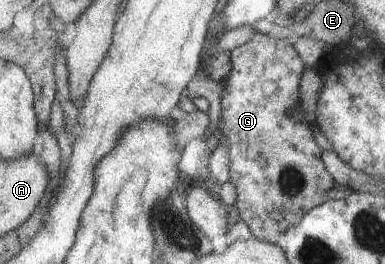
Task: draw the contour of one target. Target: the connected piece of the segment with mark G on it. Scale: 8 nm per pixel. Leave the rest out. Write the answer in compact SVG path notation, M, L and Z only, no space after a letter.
M255 33L248 43L238 46L235 50L231 51L231 64L233 67L230 75L223 82L225 86L222 100L224 126L223 136L221 138L221 141L225 137L230 140L232 163L229 181L235 186L235 190L237 190L237 201L231 209L235 214L235 218L243 219L251 227L255 238L277 243L291 225L297 225L310 210L316 209L319 205L329 200L328 192L337 182L328 171L328 167L324 161L325 150L316 141L307 112L303 112L301 109L301 88L299 88L299 84L301 84L301 77L305 74L307 66L304 58L301 58L294 44L291 44L288 39L273 38L271 35Z

